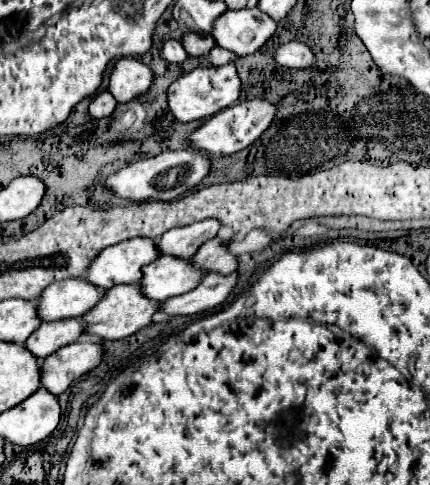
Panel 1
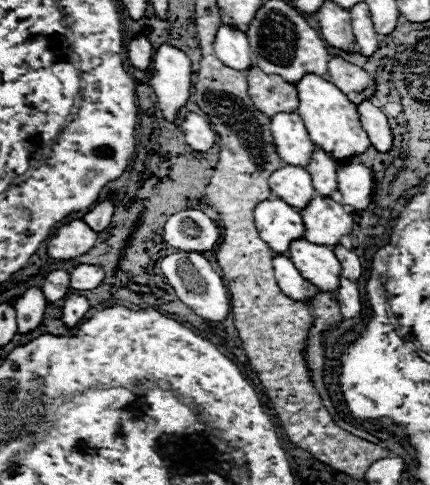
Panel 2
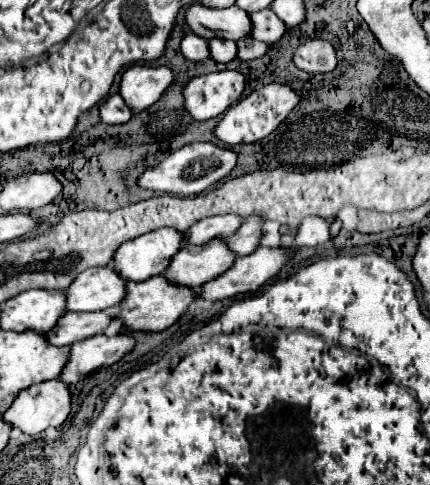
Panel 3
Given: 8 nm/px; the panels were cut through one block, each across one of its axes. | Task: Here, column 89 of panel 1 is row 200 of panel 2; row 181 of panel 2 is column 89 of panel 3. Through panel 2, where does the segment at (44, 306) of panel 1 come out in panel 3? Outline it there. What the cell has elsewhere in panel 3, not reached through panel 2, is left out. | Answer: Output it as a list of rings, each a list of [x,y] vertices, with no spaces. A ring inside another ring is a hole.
[[[94,266],[82,272],[66,290],[68,312],[96,312],[118,306],[126,296],[126,280],[112,266]]]

